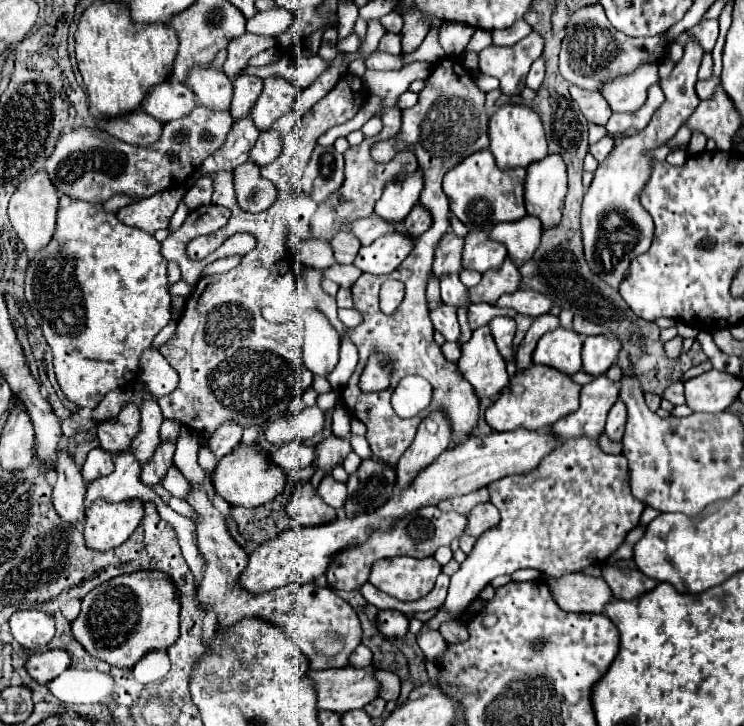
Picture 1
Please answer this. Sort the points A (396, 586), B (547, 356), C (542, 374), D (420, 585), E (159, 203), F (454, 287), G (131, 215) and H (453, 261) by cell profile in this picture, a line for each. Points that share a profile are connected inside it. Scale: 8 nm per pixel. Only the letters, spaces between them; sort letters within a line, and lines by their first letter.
A D
B
C
E G
F
H

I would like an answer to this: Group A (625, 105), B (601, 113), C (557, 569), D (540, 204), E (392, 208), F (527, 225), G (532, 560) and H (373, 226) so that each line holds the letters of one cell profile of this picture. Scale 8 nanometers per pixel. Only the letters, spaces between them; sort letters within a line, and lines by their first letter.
A
B
C G
D
E
F
H

